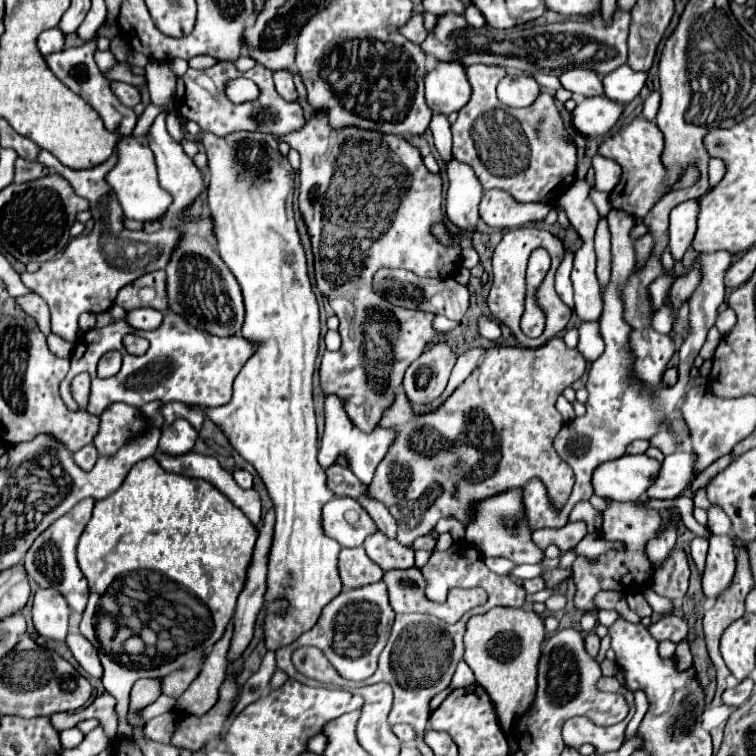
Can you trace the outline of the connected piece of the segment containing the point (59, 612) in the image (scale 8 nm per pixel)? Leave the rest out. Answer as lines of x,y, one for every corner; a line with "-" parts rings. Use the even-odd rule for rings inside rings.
38,589
32,605
32,621
36,631
54,641
64,641
68,633
70,607
56,589

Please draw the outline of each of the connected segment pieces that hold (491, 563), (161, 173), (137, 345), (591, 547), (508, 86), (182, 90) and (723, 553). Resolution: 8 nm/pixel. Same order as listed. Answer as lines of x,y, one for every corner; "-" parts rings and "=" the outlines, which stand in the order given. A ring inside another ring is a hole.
486,557
486,559
484,559
484,563
488,565
488,569
490,569
490,571
500,573
500,575
508,575
508,573
510,573
510,569
514,567
514,563
512,563
512,561
508,561
508,559
504,559
504,557
498,557
498,559
=
162,113
162,115
158,115
154,119
154,123
150,125
150,129
146,133
146,139
148,139
148,147
152,149
154,159
156,159
160,187
164,187
174,197
174,203
170,205
168,213
162,217
162,225
170,225
170,223
176,221
176,215
180,211
184,211
196,197
204,195
204,191
206,191
206,179
204,179
202,171
192,163
192,159
182,151
182,145
170,137
170,133
168,133
167,127
164,125
166,123
164,117
166,117
166,113
=
126,335
123,339
123,345
126,351
132,355
142,355
146,353
148,349
148,341
142,339
142,337
136,337
136,335
=
590,533
584,541
580,541
574,547
574,553
578,557
590,557
590,559
594,559
594,557
604,555
606,551
624,551
624,549
626,549
626,545
620,543
620,541
608,541
608,539
600,537
600,535
592,535
=
506,75
498,83
498,99
508,107
528,107
536,101
540,85
530,75
=
218,61
214,67
204,69
204,71
188,69
182,77
178,77
174,105
178,107
176,111
180,117
184,117
186,121
196,121
202,131
210,131
214,135
228,135
232,131
260,131
260,133
270,133
270,135
284,135
284,133
302,129
306,123
302,107
296,101
292,103
284,101
276,93
272,71
262,65
254,65
254,69
246,73
236,71
232,61
-
242,75
246,79
252,79
260,87
260,95
252,103
232,103
228,97
224,97
226,83
-
214,93
218,93
218,97
214,97
-
182,105
186,105
188,109
180,109
=
710,535
710,549
702,573
702,589
708,599
718,595
732,583
736,569
734,539
730,535

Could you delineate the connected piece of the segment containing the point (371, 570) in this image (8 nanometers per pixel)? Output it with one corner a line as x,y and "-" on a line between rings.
364,547
342,549
338,569
340,569
344,589
356,589
356,587
372,585
372,583
380,581
384,575
384,571
366,555

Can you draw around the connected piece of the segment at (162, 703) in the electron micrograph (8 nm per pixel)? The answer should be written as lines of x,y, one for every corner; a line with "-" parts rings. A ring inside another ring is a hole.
160,695
160,697
158,697
152,705
148,705
140,715
142,715
144,721
148,721
148,719
152,719
152,717
158,717
158,715
166,713
166,711
172,711
172,709
174,709
174,703
176,703
176,699
166,697
166,695

